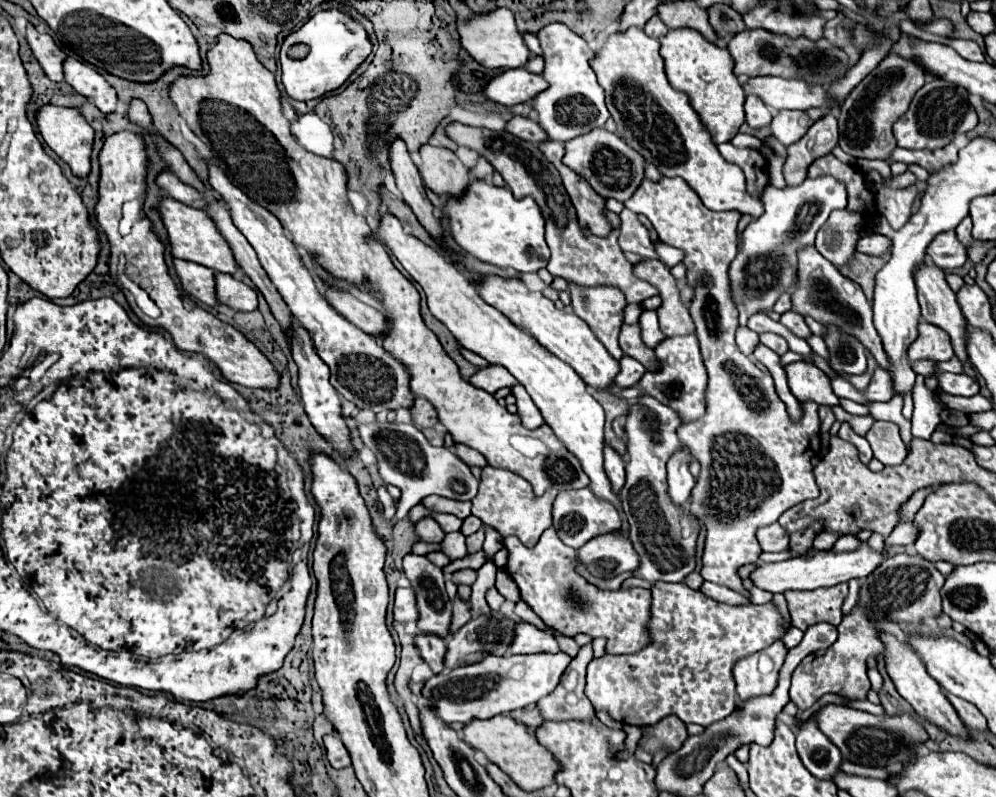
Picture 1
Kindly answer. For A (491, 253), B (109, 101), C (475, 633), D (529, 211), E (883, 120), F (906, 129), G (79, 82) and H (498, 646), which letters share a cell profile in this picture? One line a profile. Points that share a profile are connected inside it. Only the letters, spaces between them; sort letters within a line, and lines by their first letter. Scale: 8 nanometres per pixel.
A D
B G
C H
E
F

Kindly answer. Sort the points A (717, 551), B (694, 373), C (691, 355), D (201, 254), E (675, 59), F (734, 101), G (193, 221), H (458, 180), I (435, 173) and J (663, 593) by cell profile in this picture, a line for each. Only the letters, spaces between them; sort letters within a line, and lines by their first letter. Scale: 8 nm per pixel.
A
B C
D G
E F
H I
J

